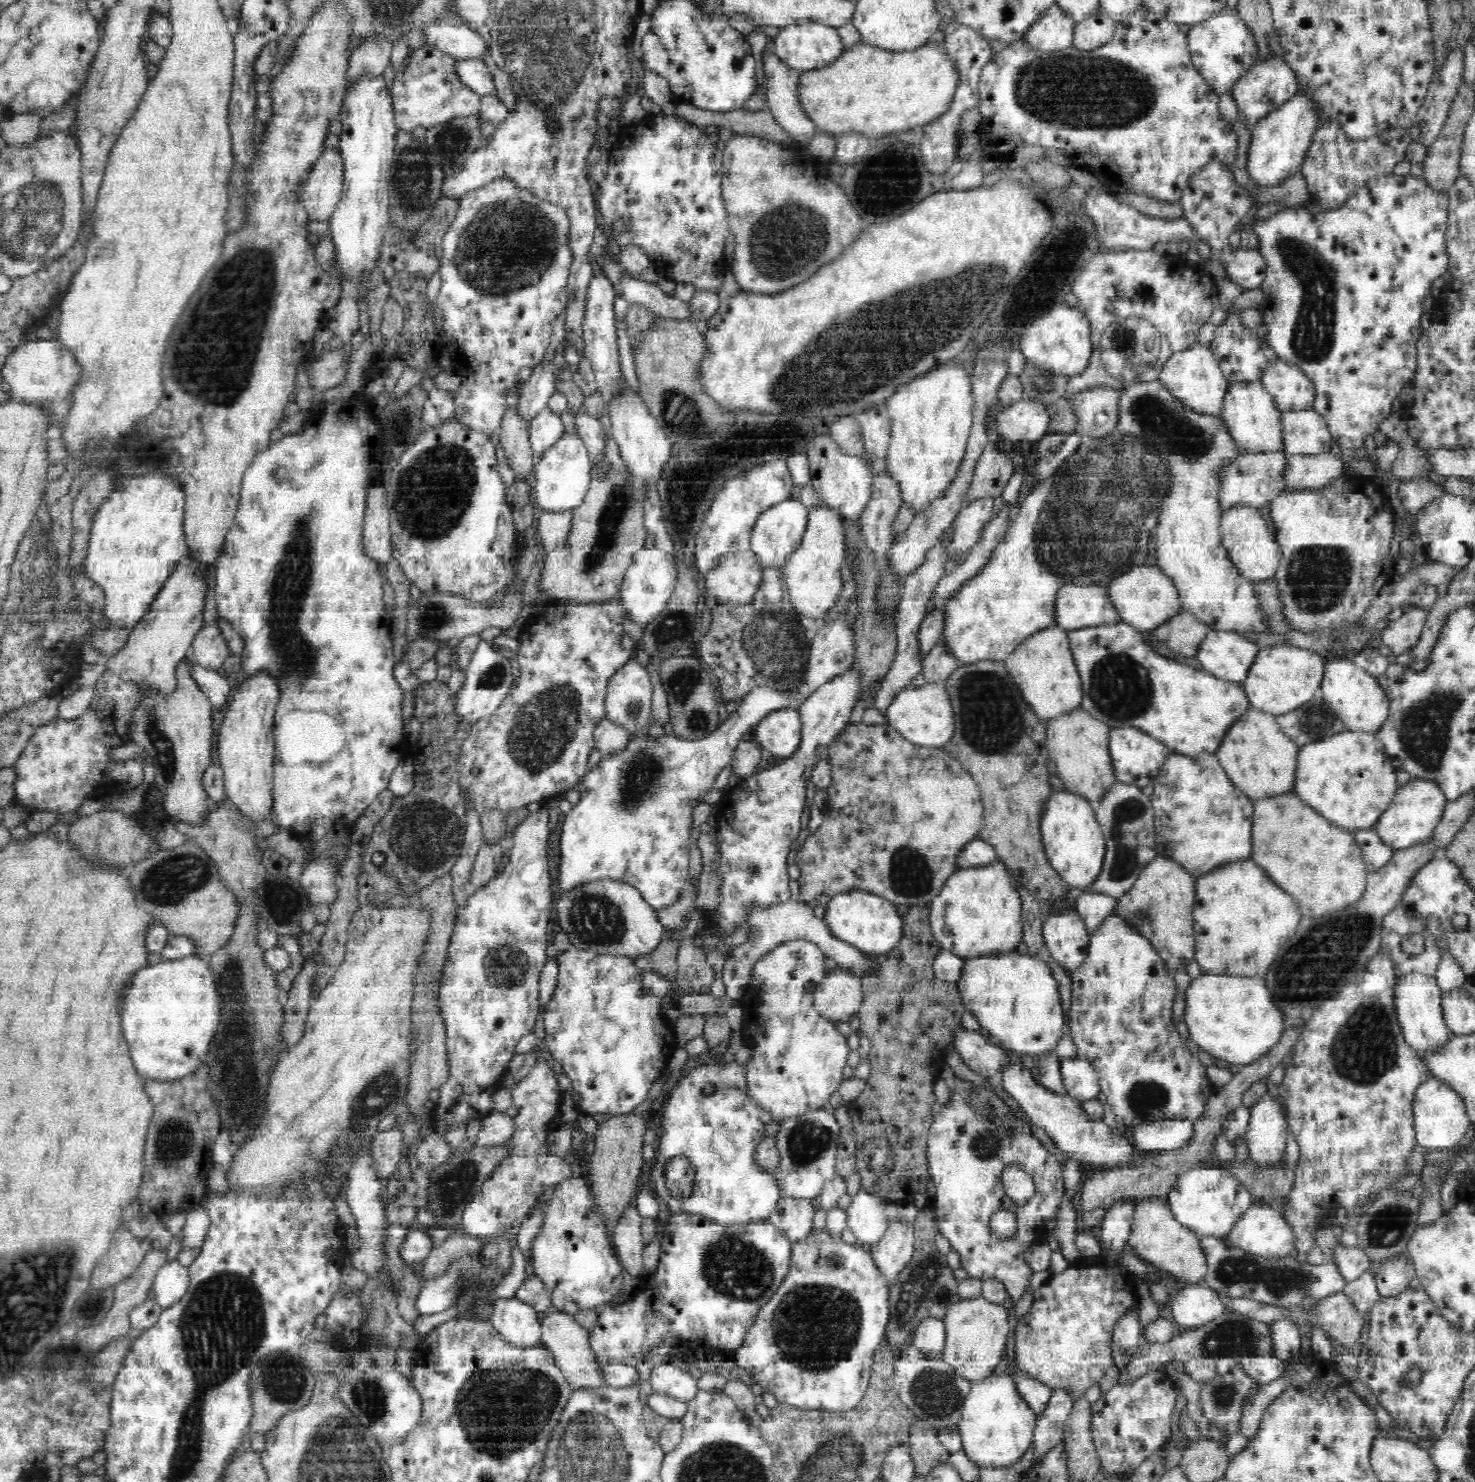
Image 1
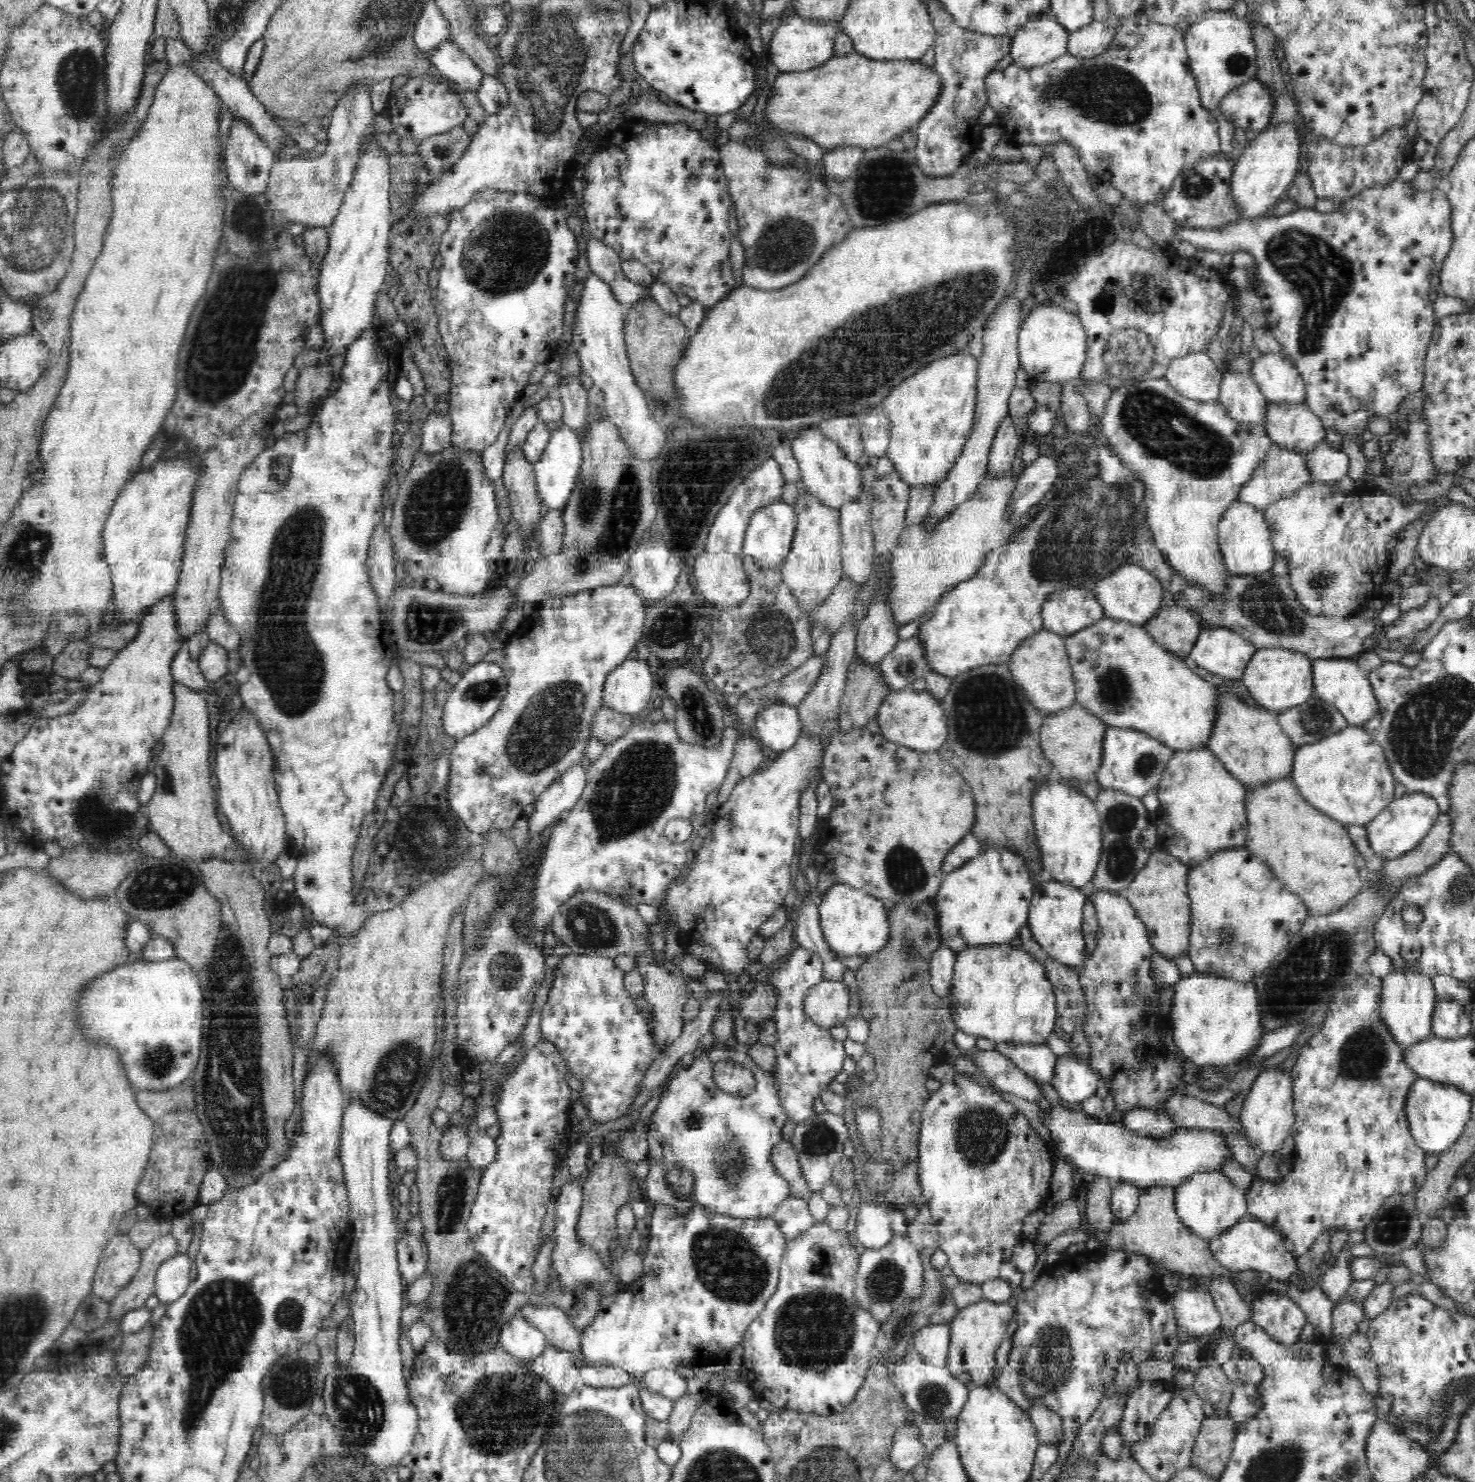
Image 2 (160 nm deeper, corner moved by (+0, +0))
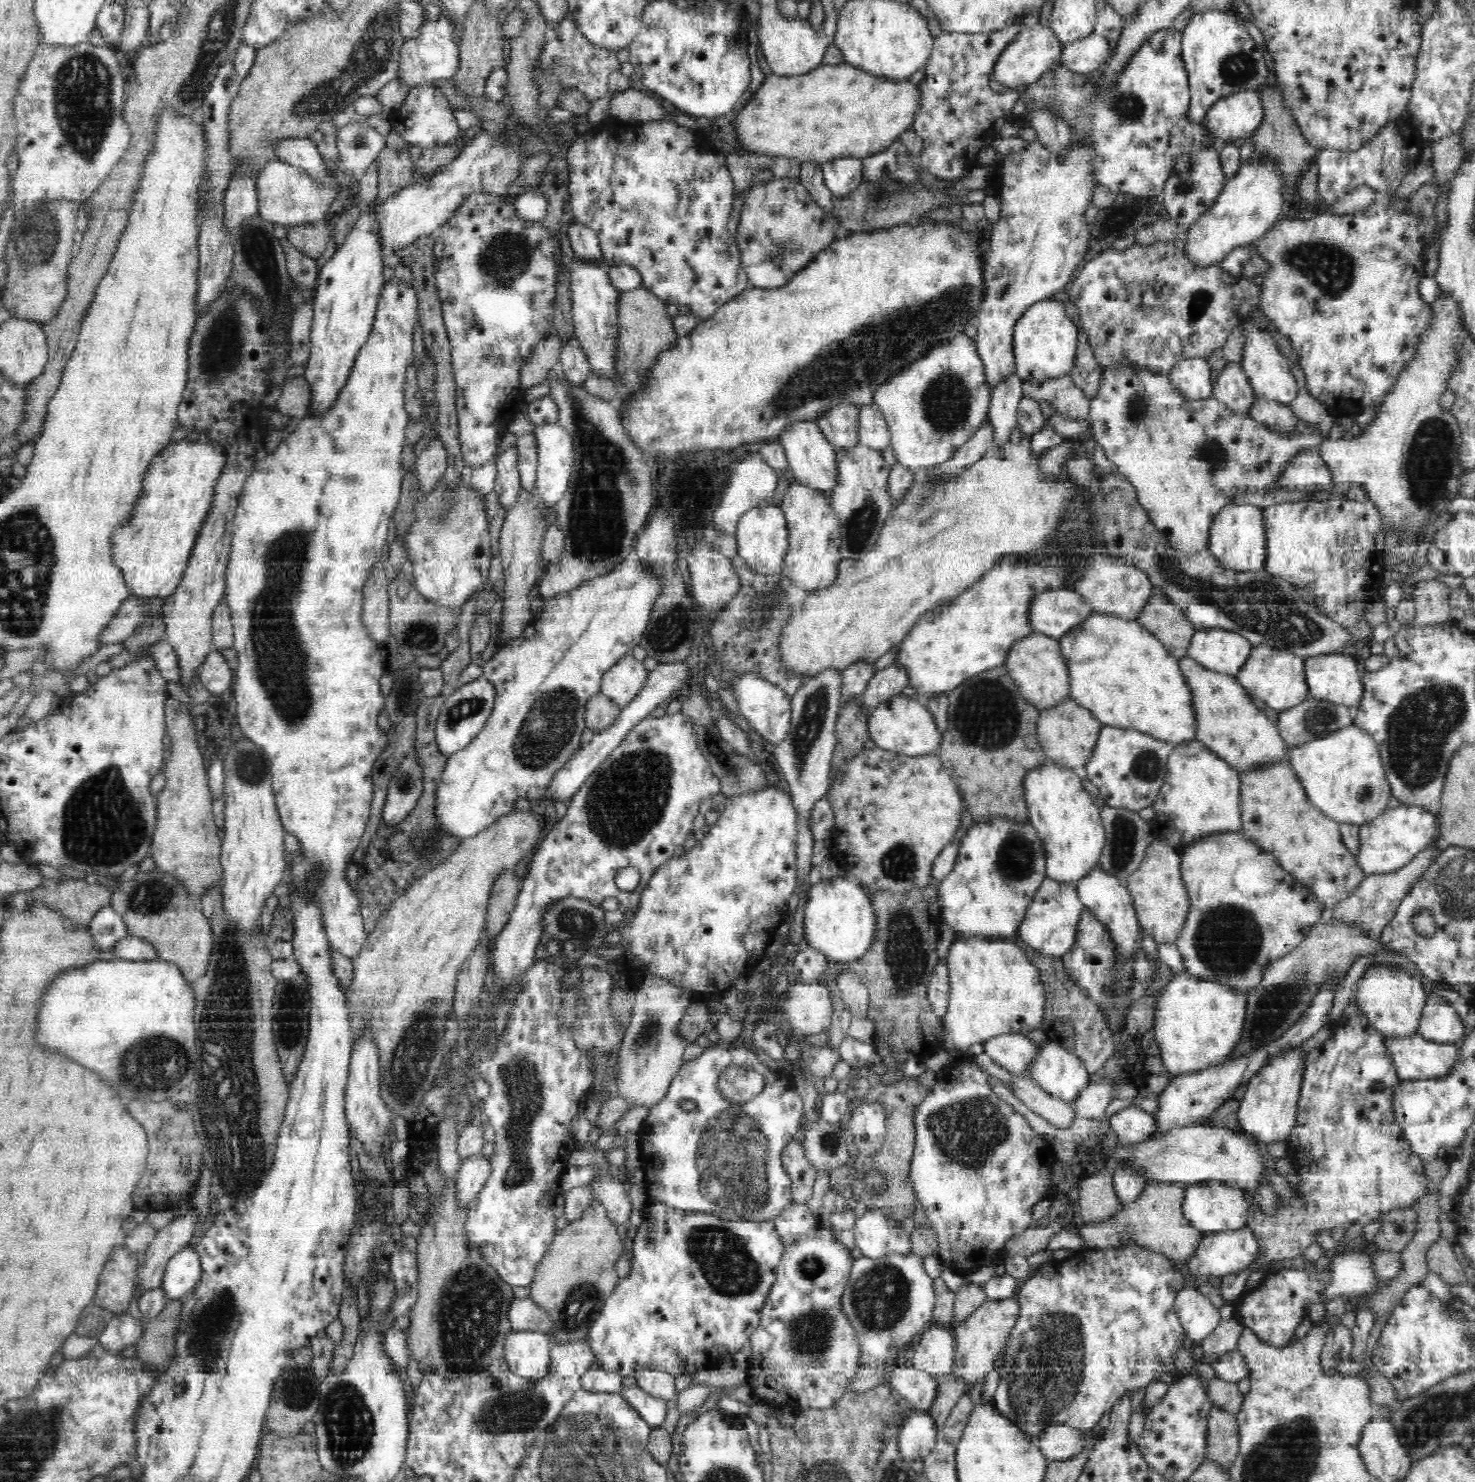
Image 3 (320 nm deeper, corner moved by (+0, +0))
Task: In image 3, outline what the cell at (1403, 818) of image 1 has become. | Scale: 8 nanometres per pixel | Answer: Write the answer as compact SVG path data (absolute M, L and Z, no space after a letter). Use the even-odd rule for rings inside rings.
M1400 804L1395 808L1388 808L1374 820L1360 825L1360 850L1356 855L1365 876L1370 874L1384 874L1396 872L1404 868L1418 852L1422 852L1428 844L1432 844L1438 833L1437 815L1421 805Z

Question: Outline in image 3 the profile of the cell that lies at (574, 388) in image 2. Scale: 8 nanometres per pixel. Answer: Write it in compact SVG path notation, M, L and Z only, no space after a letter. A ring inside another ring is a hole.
M570 335L561 346L558 369L568 381L582 385L591 374L590 367L587 366L586 355L582 352L582 347L578 344L578 339Z

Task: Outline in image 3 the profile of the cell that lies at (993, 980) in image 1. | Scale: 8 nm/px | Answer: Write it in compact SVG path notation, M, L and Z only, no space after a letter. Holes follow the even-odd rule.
M956 937L946 965L950 998L943 1019L942 1050L968 1049L975 1043L1032 1030L1045 1014L1045 984L1036 965L1014 940Z

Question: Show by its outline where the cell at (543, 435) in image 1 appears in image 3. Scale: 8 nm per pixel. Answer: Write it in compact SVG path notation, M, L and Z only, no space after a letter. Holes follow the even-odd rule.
M525 433L516 442L518 451L518 471L520 486L525 490L533 490L536 493L536 472L538 462L538 447L534 434Z

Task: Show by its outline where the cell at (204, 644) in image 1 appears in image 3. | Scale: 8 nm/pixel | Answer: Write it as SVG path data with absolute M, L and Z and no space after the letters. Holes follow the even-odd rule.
M217 649L207 653L200 668L200 682L212 695L222 695L233 686L233 674L230 665Z

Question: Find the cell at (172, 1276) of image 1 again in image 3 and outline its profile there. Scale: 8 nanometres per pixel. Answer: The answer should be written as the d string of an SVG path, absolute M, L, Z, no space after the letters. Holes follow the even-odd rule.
M188 1245L178 1251L166 1264L161 1287L169 1300L176 1301L194 1290L202 1278L202 1267L198 1251Z

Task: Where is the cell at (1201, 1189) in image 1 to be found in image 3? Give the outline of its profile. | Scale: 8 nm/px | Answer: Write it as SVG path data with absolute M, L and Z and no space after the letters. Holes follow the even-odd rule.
M1210 1180L1186 1186L1180 1209L1187 1222L1204 1234L1240 1229L1247 1226L1248 1210L1243 1191L1232 1188L1221 1181Z

